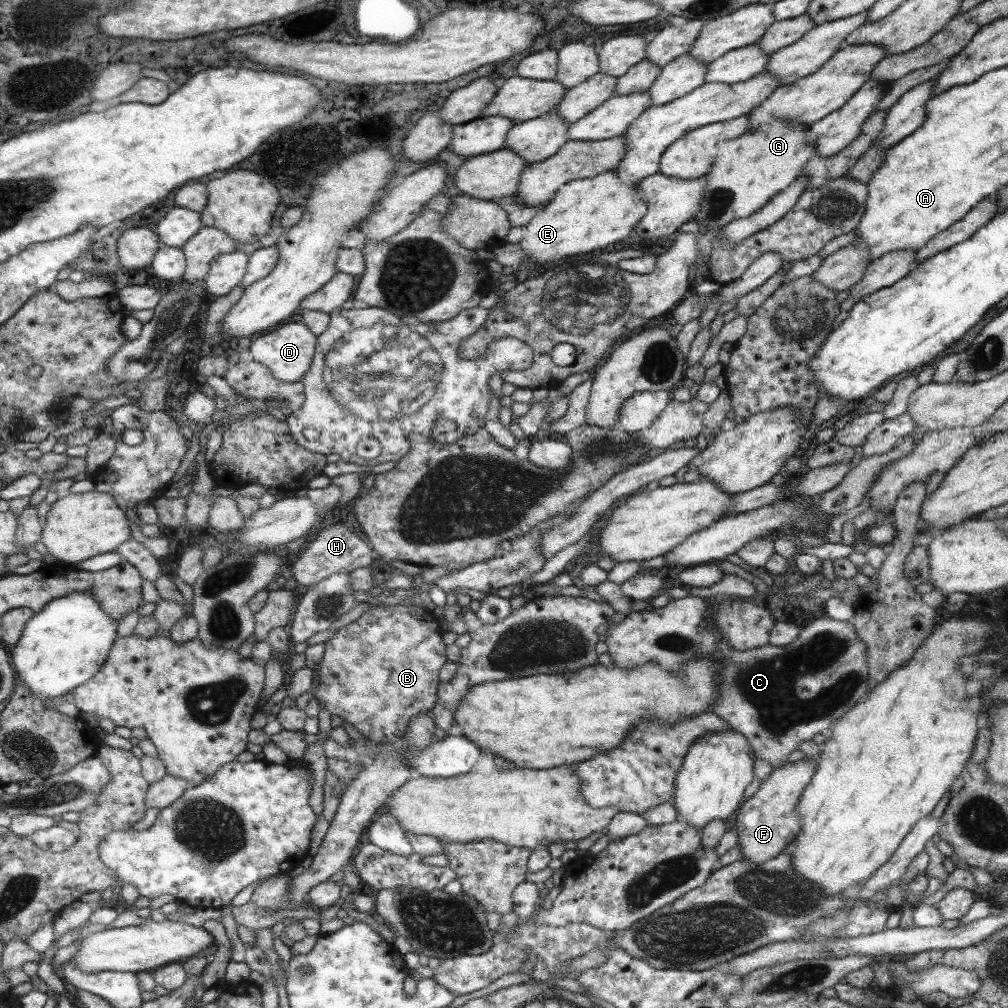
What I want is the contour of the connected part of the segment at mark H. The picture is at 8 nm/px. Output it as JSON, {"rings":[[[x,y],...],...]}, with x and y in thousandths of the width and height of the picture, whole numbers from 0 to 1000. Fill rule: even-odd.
{"rings":[[[339,518],[331,521],[319,521],[303,541],[303,548],[299,552],[292,552],[290,556],[290,578],[300,579],[308,583],[315,579],[321,573],[335,569],[339,565],[353,565],[357,563],[365,563],[373,553],[373,548],[359,534],[355,533],[351,526]]]}

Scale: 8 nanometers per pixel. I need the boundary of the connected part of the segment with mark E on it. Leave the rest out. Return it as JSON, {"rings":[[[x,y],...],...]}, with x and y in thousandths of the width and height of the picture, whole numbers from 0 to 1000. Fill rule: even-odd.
{"rings":[[[610,168],[558,184],[551,197],[519,223],[519,236],[514,241],[520,252],[518,258],[535,265],[561,255],[597,248],[629,233],[643,211],[643,201],[636,198],[633,190],[635,187],[636,181],[621,181]]]}

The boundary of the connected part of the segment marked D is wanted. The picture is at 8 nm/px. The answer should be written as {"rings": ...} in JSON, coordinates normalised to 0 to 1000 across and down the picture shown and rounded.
{"rings":[[[289,319],[250,339],[247,348],[251,352],[251,357],[267,364],[276,377],[294,380],[300,377],[311,363],[312,349],[314,349],[313,332],[307,327],[304,320]]]}

